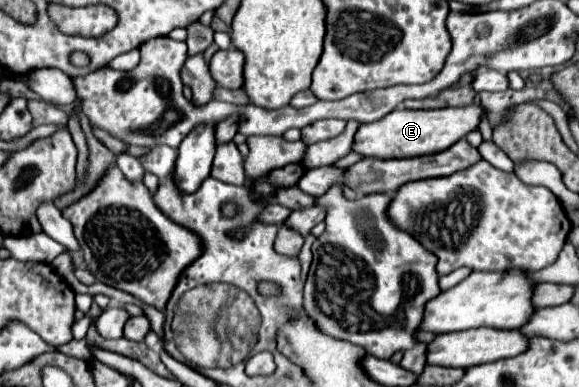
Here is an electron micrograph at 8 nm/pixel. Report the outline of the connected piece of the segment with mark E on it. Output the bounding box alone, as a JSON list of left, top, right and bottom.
[353,103,485,159]

